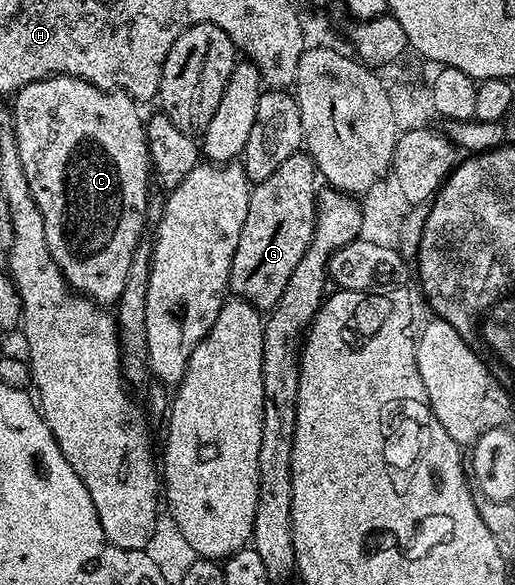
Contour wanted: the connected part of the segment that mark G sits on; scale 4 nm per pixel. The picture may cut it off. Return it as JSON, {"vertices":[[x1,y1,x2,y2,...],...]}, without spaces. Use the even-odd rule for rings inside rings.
{"vertices":[[300,151,289,155,269,179,258,182,251,190,249,211,237,251,233,255,230,292,241,297,260,311,270,311,281,299,289,275,293,275,301,255,311,246,315,230,315,198,317,196,317,170,310,153]]}

